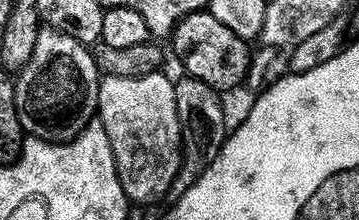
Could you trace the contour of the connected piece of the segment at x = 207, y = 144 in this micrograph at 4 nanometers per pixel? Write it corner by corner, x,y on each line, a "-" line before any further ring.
183,78
183,81
180,79
176,83
175,97
177,98
177,114
183,127
183,164
166,195
166,199
171,202
189,194
189,190
201,178
201,174
205,174
208,166
215,161
229,135
227,116
223,113
222,102
219,101
222,99
220,93
214,88
205,86
205,82
200,80

